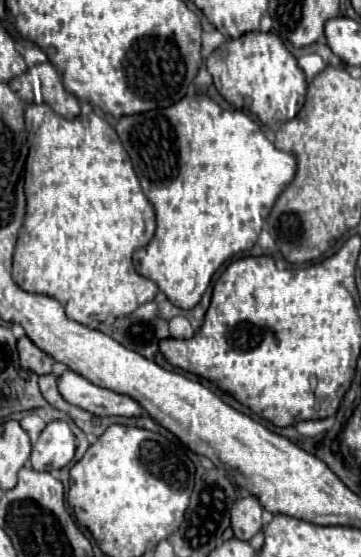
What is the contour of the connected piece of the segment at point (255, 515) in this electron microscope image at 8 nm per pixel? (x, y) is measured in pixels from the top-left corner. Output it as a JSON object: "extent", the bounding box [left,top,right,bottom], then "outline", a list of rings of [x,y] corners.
{"extent":[232,495,262,541],"outline":[[[248,495],[234,503],[232,507],[232,529],[234,537],[250,541],[262,529],[262,505],[256,497]]]}

